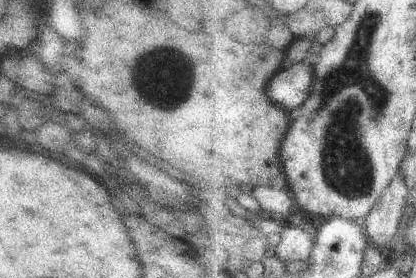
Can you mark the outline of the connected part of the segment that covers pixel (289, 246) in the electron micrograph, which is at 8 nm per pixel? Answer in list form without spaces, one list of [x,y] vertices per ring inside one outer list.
[[[286,224],[275,257],[285,262],[309,260],[313,253],[313,235],[303,227]]]

